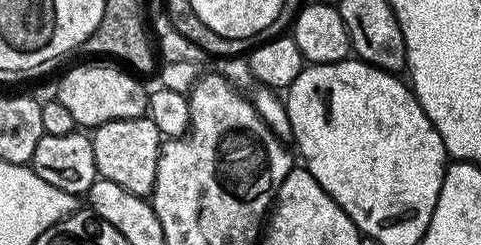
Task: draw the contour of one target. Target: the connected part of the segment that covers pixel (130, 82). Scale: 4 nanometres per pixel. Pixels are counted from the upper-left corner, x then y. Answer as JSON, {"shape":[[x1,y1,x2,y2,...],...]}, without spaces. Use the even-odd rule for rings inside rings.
{"shape":[[109,61,81,62,85,63,71,68,58,81,55,91,56,99,71,112,71,117,75,117,78,128,92,129,107,121,134,119,148,112,150,92,137,80,140,78,136,74,130,73,124,66,114,65]]}

